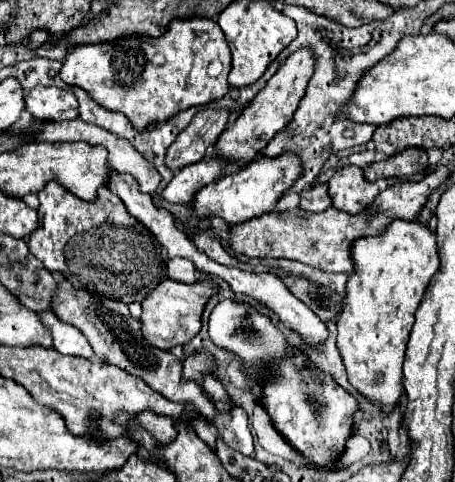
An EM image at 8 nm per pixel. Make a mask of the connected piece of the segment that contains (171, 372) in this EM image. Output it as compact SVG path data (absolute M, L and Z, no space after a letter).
M61 277L57 281L57 289L51 299L51 309L63 323L75 325L87 337L87 341L91 343L99 359L109 361L111 365L117 365L125 369L127 373L133 373L135 377L141 377L153 391L161 393L163 397L171 401L193 403L215 427L223 427L231 419L231 415L223 415L215 411L213 403L203 395L201 387L195 381L181 381L181 361L167 351L159 351L157 347L151 347L143 339L139 319L131 317L125 303L107 299L107 297L99 297L99 295L91 295L85 289L75 289L69 279Z

